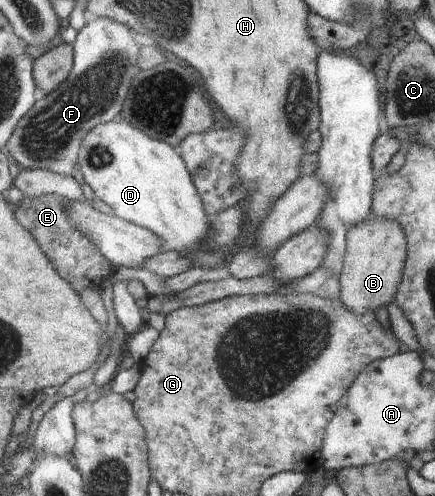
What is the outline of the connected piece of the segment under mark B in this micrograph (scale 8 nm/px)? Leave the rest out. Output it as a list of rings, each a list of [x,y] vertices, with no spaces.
[[[372,213],[366,222],[352,226],[346,233],[346,250],[340,273],[340,300],[353,313],[375,312],[394,301],[403,277],[407,242],[401,226],[395,220],[375,218]]]

